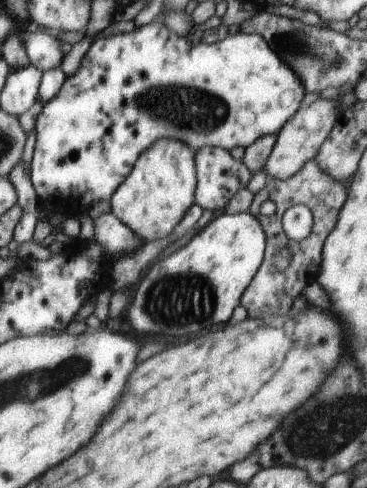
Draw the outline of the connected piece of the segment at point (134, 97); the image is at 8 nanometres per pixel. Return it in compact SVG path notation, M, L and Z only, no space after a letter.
M158 16L150 23L140 26L130 33L120 33L120 35L93 41L86 55L84 55L78 71L72 77L67 77L64 85L58 91L58 95L54 95L46 105L43 105L35 123L36 144L31 163L31 182L39 197L40 206L48 211L54 214L77 214L88 211L92 201L110 201L110 197L125 183L126 177L130 175L134 163L138 161L143 150L162 140L162 137L164 139L180 139L195 151L202 149L204 145L208 145L208 147L220 146L227 150L234 149L234 147L246 149L261 137L277 135L300 109L304 95L306 95L306 89L304 89L300 77L294 73L294 69L290 65L286 65L278 57L277 52L270 49L268 42L258 33L238 33L226 36L224 40L216 43L204 43L200 40L197 45L190 45L185 37L180 37L180 35L176 35L176 33L167 29L163 17Z

